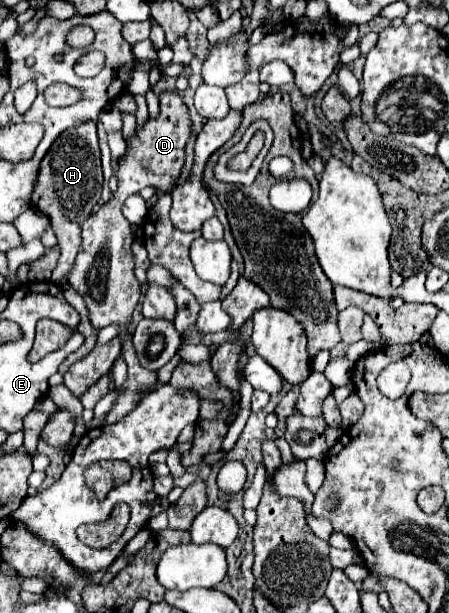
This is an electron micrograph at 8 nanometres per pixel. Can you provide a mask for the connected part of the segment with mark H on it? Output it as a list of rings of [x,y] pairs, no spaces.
[[[83,122],[81,126],[67,128],[45,154],[31,196],[31,206],[37,206],[39,212],[49,216],[58,239],[60,257],[50,278],[54,283],[59,283],[75,262],[75,256],[81,248],[81,224],[91,216],[93,206],[99,202],[101,184],[103,172],[95,122]]]

